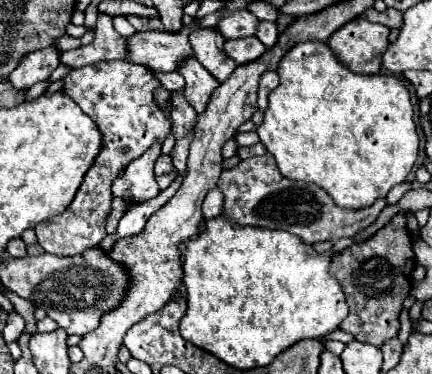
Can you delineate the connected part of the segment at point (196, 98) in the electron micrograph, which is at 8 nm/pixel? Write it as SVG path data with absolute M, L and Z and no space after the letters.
M196 57L184 59L178 67L178 73L182 73L186 79L186 101L196 109L196 113L202 113L212 91L220 83L196 61Z

